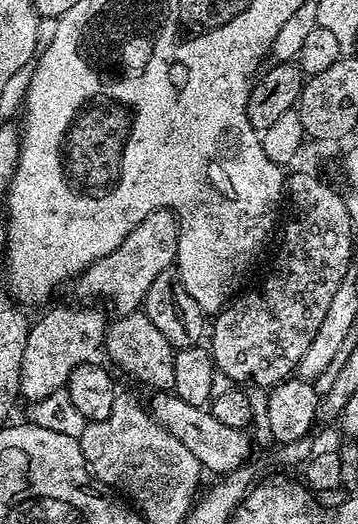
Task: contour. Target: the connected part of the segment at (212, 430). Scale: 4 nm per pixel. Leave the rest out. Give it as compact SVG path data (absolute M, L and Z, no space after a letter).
M158 392L154 395L156 396L150 406L157 425L171 438L180 440L180 444L184 444L184 448L188 448L188 452L196 456L203 471L210 473L211 470L214 476L221 476L251 461L250 438L246 430L227 428L225 424L220 424L220 420L216 420L216 416L210 414L209 409L184 404L184 400L180 400L173 392Z

